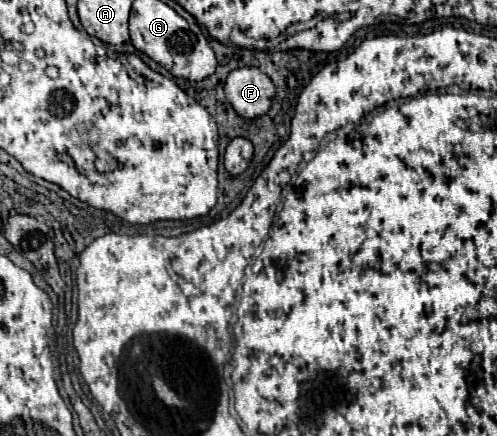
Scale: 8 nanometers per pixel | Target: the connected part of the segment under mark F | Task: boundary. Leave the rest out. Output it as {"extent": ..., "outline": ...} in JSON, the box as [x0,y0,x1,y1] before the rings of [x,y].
{"extent":[224,67,274,119],"outline":[[[242,67],[228,75],[224,93],[240,117],[254,119],[268,113],[274,97],[274,83],[258,67]]]}

